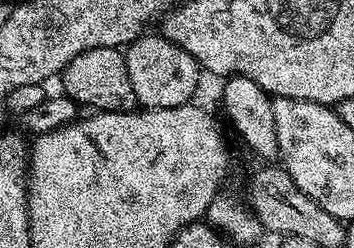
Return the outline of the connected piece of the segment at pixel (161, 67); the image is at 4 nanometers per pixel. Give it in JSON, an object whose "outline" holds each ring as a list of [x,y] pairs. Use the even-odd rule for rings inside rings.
{"outline":[[[163,35],[137,37],[123,53],[127,75],[131,75],[131,87],[135,90],[138,106],[147,109],[166,109],[188,105],[197,93],[197,84],[203,78],[203,70],[183,47],[171,43]]]}

